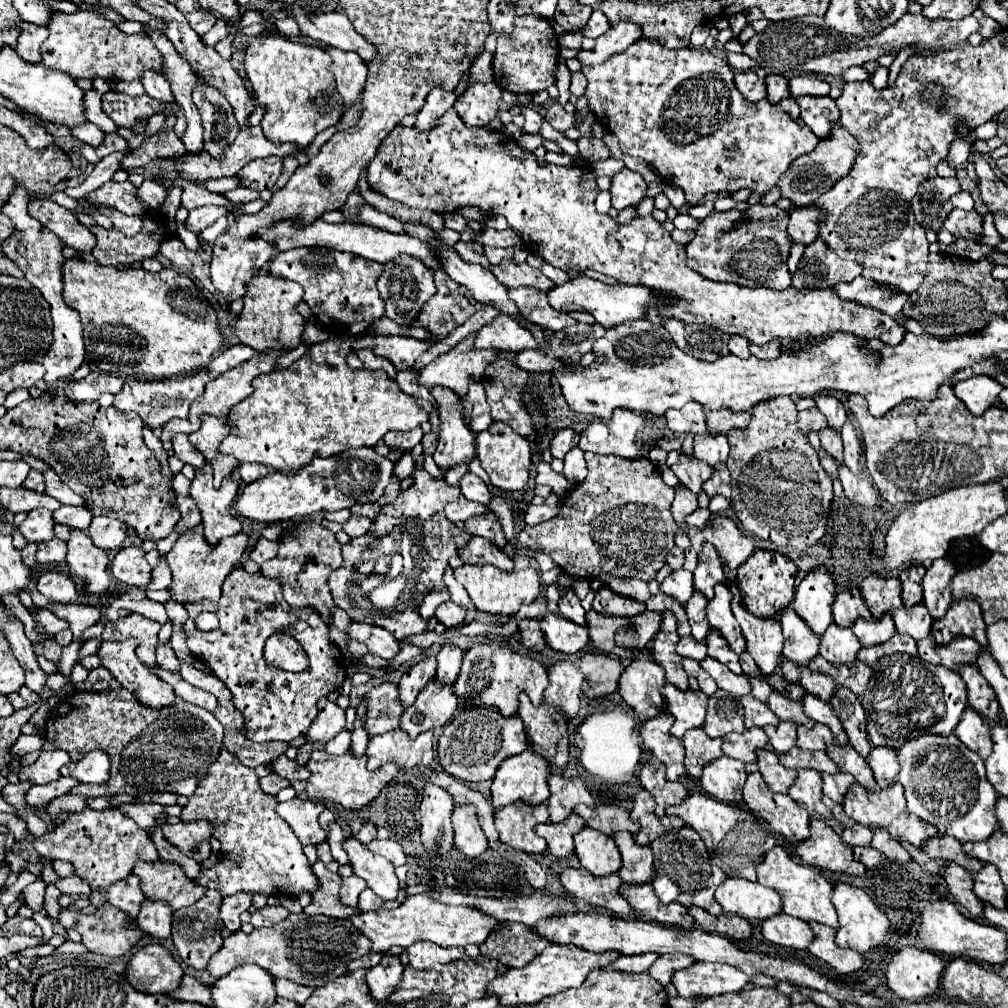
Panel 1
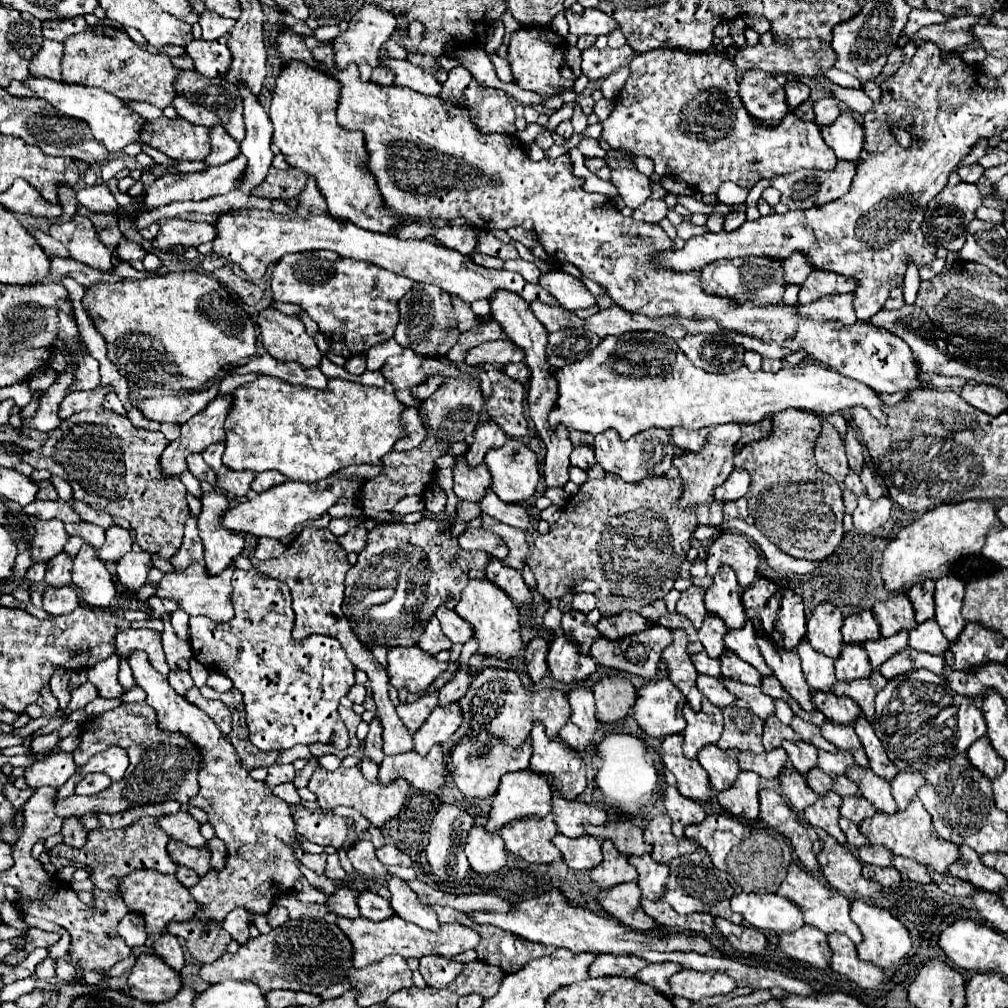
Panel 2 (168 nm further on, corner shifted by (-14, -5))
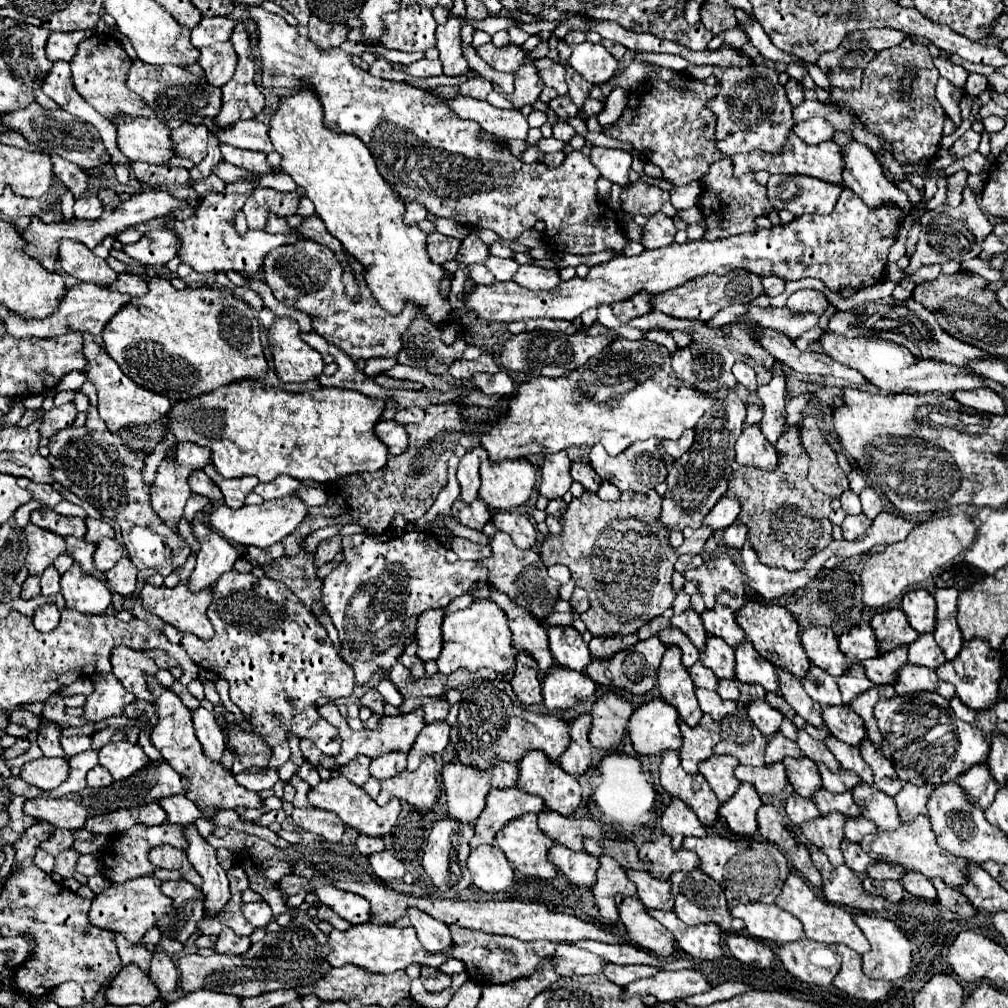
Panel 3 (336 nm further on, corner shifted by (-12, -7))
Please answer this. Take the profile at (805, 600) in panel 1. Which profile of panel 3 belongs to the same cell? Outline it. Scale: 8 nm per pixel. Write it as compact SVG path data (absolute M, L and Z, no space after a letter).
M807 628L801 634L801 644L811 664L827 670L831 676L841 676L849 668L849 662L845 660L845 656L841 656L837 636L833 634L833 630Z

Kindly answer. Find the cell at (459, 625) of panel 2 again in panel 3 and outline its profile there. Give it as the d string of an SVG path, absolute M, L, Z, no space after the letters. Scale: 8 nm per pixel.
M429 610L423 612L417 620L417 640L419 650L417 656L421 660L435 660L441 652L441 624L443 624L443 610Z

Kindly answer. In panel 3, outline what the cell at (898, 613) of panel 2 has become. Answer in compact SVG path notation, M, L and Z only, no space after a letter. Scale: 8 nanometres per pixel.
M899 608L877 612L869 624L875 632L875 638L879 642L881 652L889 652L897 646L911 644L919 636L919 632L909 626L907 616Z

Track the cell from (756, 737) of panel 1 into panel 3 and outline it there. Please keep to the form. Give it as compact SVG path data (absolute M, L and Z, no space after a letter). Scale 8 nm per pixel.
M783 762L765 764L761 768L739 764L735 768L735 778L741 782L751 782L759 794L769 794L769 796L779 794L783 790L783 786L787 784L787 774L785 774Z

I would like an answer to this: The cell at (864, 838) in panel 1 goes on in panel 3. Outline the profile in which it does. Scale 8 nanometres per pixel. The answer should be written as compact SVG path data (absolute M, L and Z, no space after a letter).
M877 860L873 862L869 868L867 868L867 874L875 880L901 880L901 876L905 874L905 868L897 866L897 864L889 864L889 862L883 862L883 860Z

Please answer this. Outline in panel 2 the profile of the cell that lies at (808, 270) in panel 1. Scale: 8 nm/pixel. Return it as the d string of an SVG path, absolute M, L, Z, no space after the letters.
M813 270L807 280L801 284L799 290L799 302L801 304L809 304L815 302L821 296L831 296L831 294L845 294L855 290L855 282L851 282L851 278L843 278L841 274L827 274L827 272L819 272Z

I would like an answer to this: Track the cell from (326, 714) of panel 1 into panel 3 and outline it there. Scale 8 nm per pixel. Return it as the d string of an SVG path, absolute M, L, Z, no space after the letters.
M325 704L325 706L321 706L321 708L319 708L319 714L321 714L325 720L329 720L335 728L339 728L339 734L341 734L341 740L343 740L343 742L341 742L341 752L339 752L337 756L325 756L317 746L313 746L311 740L301 740L301 752L303 752L305 760L311 762L313 766L323 764L323 766L329 768L329 770L341 768L343 764L351 762L357 754L367 754L369 758L377 758L377 756L381 756L381 754L385 754L385 752L391 752L391 750L405 750L405 752L407 752L407 750L413 746L413 742L415 742L415 738L419 736L419 732L423 730L423 726L425 726L423 708L417 708L417 710L409 712L409 714L383 716L379 730L367 730L367 728L359 731L352 730L349 724L347 724L345 717L341 716L341 712L337 710L335 704Z

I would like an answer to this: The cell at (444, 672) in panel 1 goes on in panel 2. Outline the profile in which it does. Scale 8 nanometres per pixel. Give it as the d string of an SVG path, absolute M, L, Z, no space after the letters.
M461 662L461 668L457 670L455 678L439 690L437 706L449 706L453 702L459 702L459 698L465 696L465 692L469 690L469 684L471 684L471 676L467 674L467 670L469 670L469 664Z

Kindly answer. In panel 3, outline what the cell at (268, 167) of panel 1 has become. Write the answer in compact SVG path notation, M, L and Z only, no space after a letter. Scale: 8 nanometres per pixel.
M255 188L243 206L249 228L263 228L265 218L271 212L277 216L295 214L297 204L303 196L305 196L303 188L297 188L295 192L277 192L273 188Z

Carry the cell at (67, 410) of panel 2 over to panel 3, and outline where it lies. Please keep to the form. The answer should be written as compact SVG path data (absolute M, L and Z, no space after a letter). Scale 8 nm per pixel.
M73 402L69 404L63 404L63 406L55 406L53 410L45 412L45 418L43 418L43 426L41 426L41 436L43 438L51 438L57 430L63 430L67 426L71 426L77 418L77 408Z

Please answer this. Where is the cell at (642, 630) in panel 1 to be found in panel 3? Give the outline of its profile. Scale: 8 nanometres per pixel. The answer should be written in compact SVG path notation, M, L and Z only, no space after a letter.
M653 636L649 640L639 640L637 644L633 644L633 648L627 648L625 652L619 652L617 656L613 656L613 660L591 660L585 672L599 684L609 684L609 672L611 672L613 676L611 684L615 688L623 688L633 694L647 694L655 686L657 668L663 658L663 652L665 652L665 644L661 644L659 636Z

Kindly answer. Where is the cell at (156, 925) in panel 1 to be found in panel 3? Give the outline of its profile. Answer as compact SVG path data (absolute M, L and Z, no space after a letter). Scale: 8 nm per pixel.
M157 950L153 954L149 976L151 976L151 980L157 984L157 988L161 992L171 992L171 990L177 988L177 980L179 980L177 966L175 966L173 958L165 950Z

